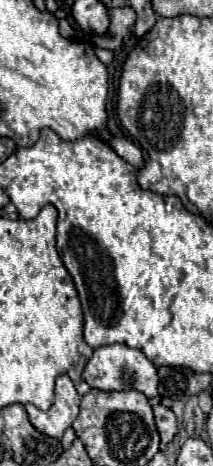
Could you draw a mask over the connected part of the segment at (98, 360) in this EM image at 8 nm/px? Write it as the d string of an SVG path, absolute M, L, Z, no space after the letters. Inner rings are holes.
M109 344L109 346L97 348L83 370L83 378L91 388L97 388L103 392L115 392L115 390L121 392L121 390L135 388L147 398L157 396L157 384L159 384L157 368L153 366L153 362L141 350L133 350L123 344Z

